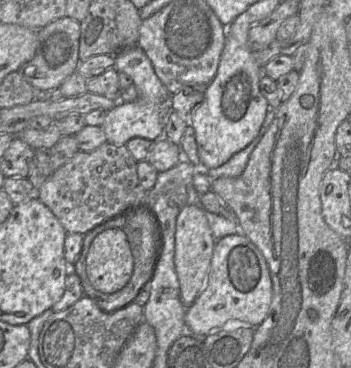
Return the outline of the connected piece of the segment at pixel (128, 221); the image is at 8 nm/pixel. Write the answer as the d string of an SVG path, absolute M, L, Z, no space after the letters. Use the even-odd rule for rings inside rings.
M137 211L126 218L115 220L115 221L105 221L104 223L94 227L92 230L84 234L82 250L79 259L71 267L71 270L75 272L81 281L83 294L96 302L98 307L101 309L103 307L102 301L105 302L116 302L117 306L124 305L129 302L134 302L135 298L139 294L141 288L151 279L150 273L153 267L154 261L156 259L158 248L155 246L154 238L154 224L151 215L144 211ZM110 228L120 228L123 230L127 236L127 240L130 245L130 249L134 259L134 269L131 279L126 284L126 286L115 292L115 293L102 293L97 291L90 283L87 273L86 273L86 257L94 238L101 232Z

